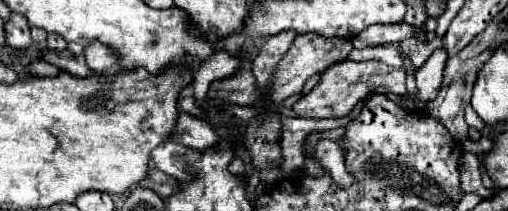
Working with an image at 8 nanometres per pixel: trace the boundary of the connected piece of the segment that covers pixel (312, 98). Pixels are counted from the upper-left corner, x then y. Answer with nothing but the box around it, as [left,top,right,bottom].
[293,61,405,119]

